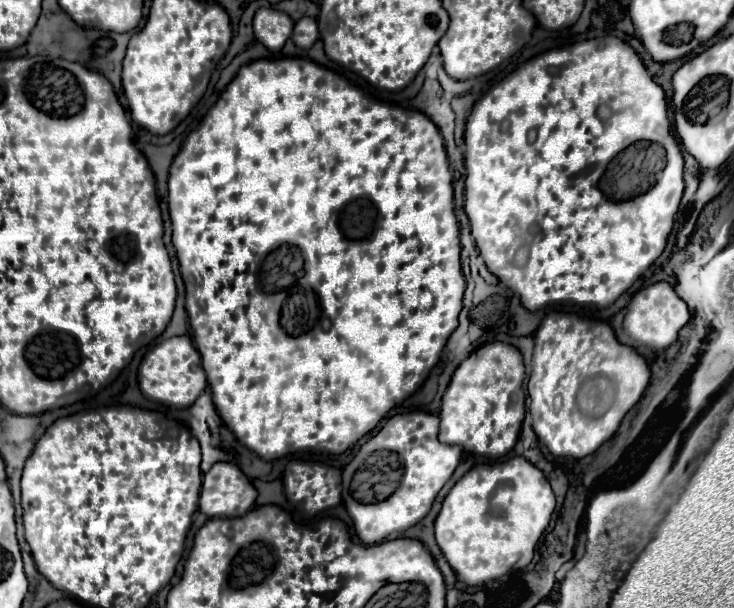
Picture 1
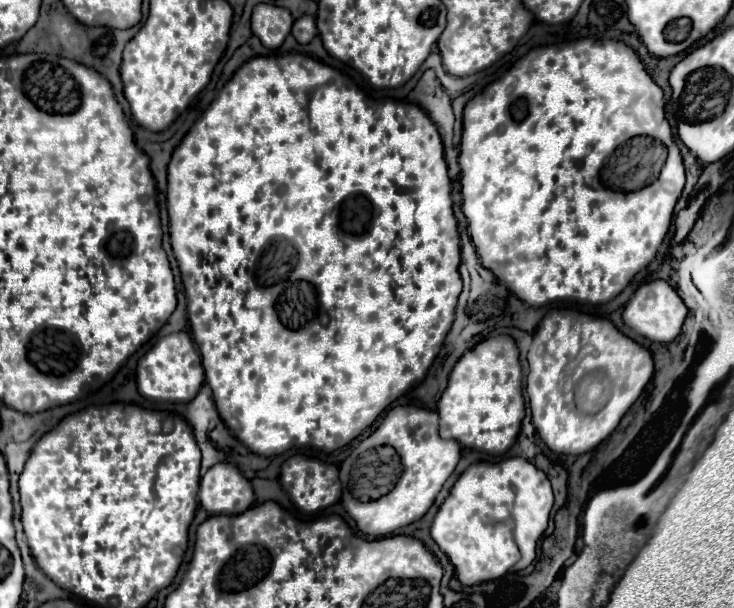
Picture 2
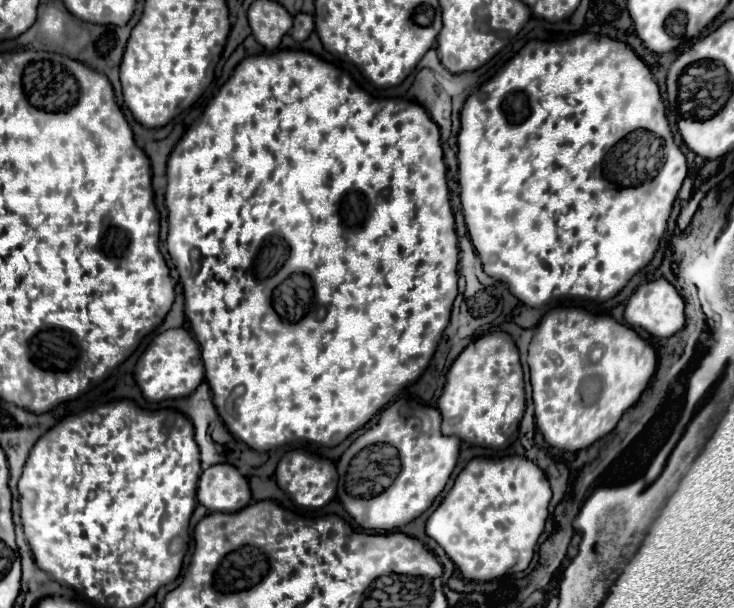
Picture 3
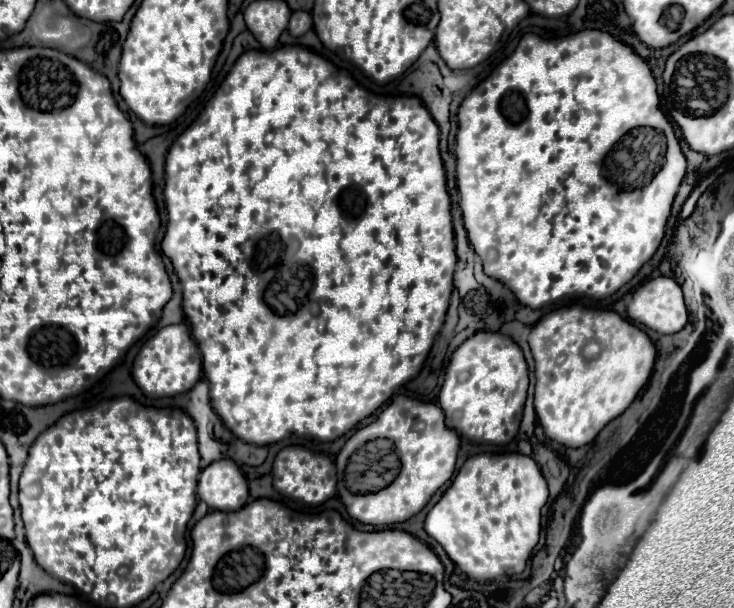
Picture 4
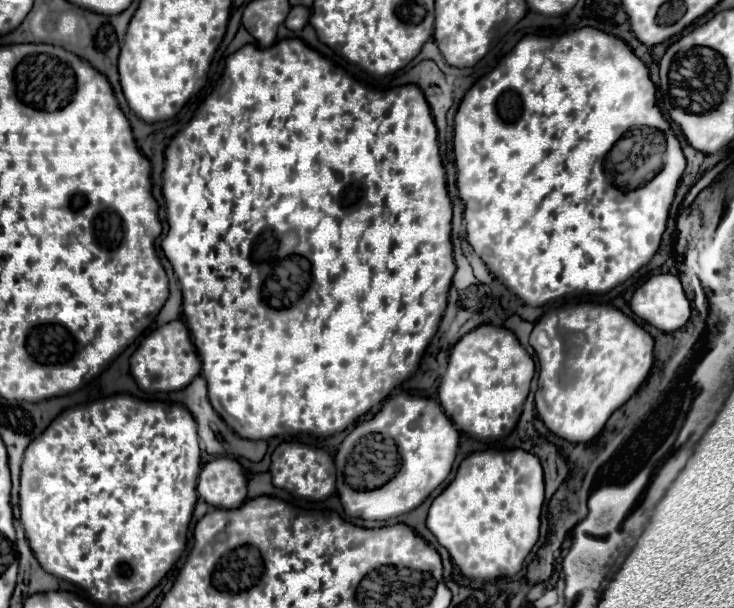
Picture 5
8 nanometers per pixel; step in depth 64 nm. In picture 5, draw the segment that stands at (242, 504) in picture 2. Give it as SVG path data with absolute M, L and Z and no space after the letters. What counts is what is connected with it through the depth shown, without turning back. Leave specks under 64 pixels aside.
M216 458L208 462L198 480L198 494L214 508L240 508L246 500L246 476L238 460Z

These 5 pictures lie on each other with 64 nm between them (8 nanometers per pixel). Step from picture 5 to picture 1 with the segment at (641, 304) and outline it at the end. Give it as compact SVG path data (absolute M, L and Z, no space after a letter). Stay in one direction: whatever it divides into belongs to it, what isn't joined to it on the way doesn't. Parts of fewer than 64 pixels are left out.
M658 282L652 284L644 290L640 290L630 306L628 312L624 316L624 332L638 344L644 344L648 348L652 348L654 352L658 350L666 350L670 344L674 344L678 340L678 332L690 322L692 314L686 306L686 302L674 292L674 288L668 282Z

